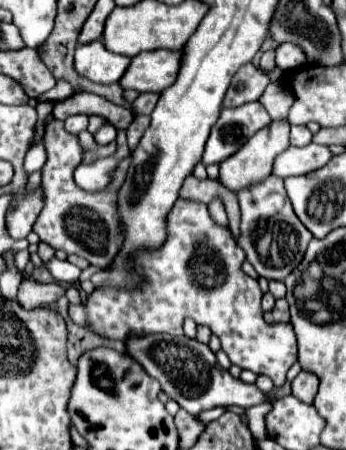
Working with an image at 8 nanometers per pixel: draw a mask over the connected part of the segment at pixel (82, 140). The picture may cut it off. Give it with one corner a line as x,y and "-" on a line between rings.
89,131
79,133
79,145
81,145
81,149
83,149
83,163
93,163
93,161
97,161
97,159
109,157
109,155
117,149
116,141
107,143
107,145
99,145

